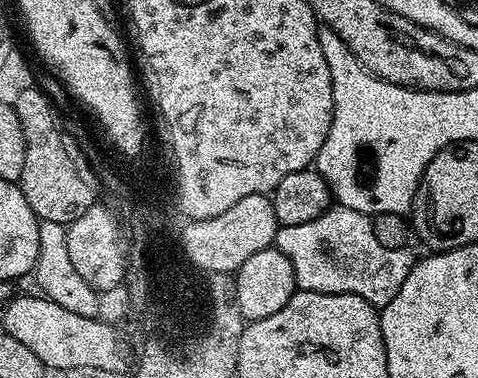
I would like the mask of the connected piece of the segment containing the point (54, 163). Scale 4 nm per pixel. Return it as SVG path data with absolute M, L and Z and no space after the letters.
M36 85L20 93L16 108L19 124L23 124L23 140L27 140L27 160L23 160L23 176L19 183L27 204L40 221L68 224L79 220L87 208L99 202L97 171L87 159L86 151L65 127L48 96Z

